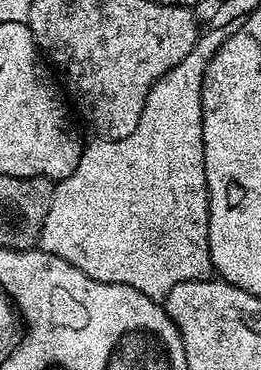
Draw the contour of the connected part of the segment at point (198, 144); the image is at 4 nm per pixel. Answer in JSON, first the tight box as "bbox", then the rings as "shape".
{"bbox":[39,18,240,301],"shape":[[[227,18],[222,24],[223,28],[208,27],[195,48],[151,87],[133,134],[120,140],[95,138],[84,147],[77,170],[55,185],[53,202],[39,235],[42,251],[65,258],[65,262],[77,266],[77,270],[97,282],[133,286],[133,290],[157,301],[166,298],[169,290],[181,282],[212,275],[201,90],[207,63],[227,37],[239,29],[240,21]]]}

